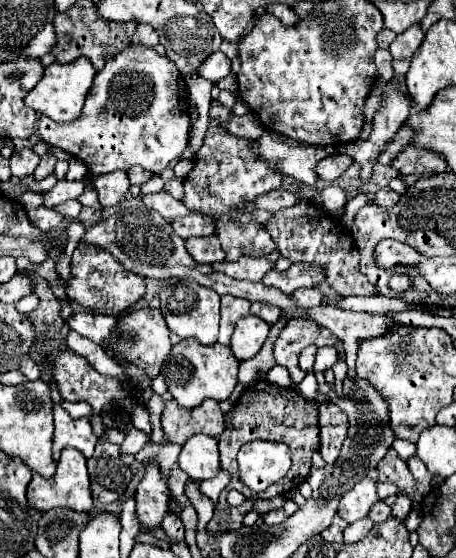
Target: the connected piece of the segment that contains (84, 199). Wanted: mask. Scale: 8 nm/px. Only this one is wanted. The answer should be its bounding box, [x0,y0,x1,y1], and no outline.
[79,186,103,210]

